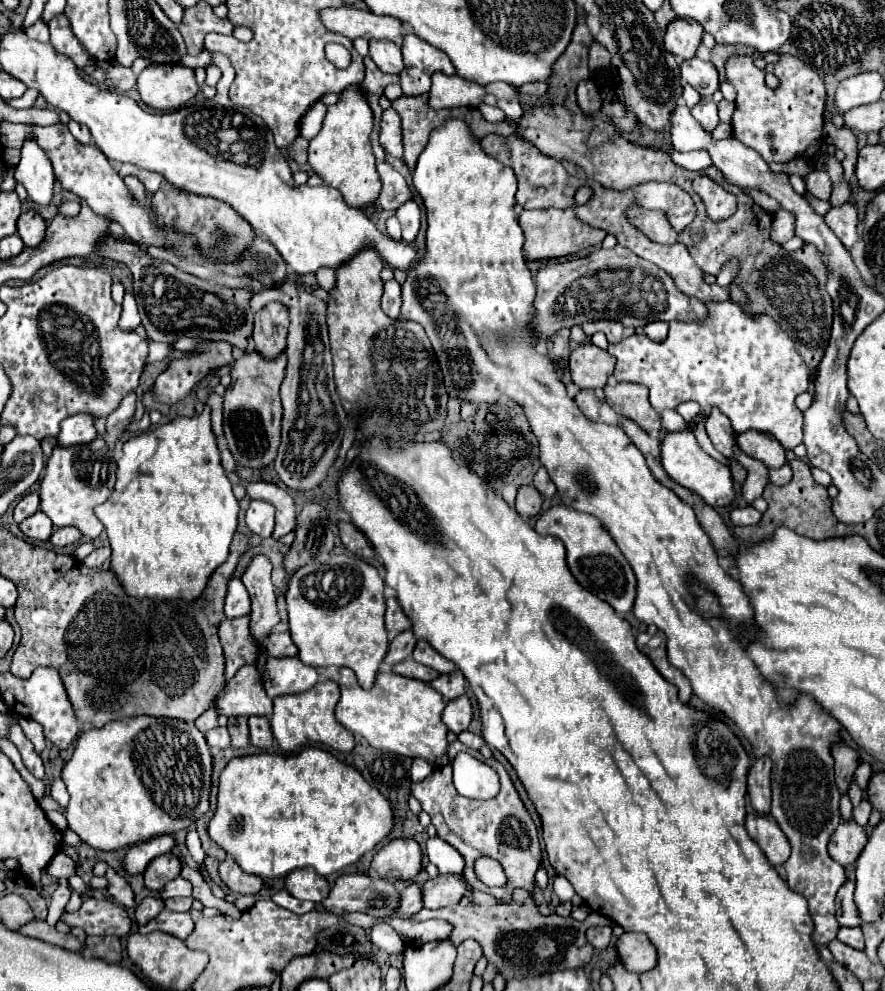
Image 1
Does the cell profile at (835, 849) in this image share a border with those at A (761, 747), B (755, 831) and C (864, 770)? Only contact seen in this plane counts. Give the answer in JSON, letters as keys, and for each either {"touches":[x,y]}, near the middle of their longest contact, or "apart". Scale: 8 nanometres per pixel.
{"A":{"touches":[827,849]},"B":"apart","C":"apart"}

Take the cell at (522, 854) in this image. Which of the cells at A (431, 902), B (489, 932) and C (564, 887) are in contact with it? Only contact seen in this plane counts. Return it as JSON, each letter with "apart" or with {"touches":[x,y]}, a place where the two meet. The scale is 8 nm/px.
{"A":{"touches":[467,881]},"B":{"touches":[514,890]},"C":"apart"}

